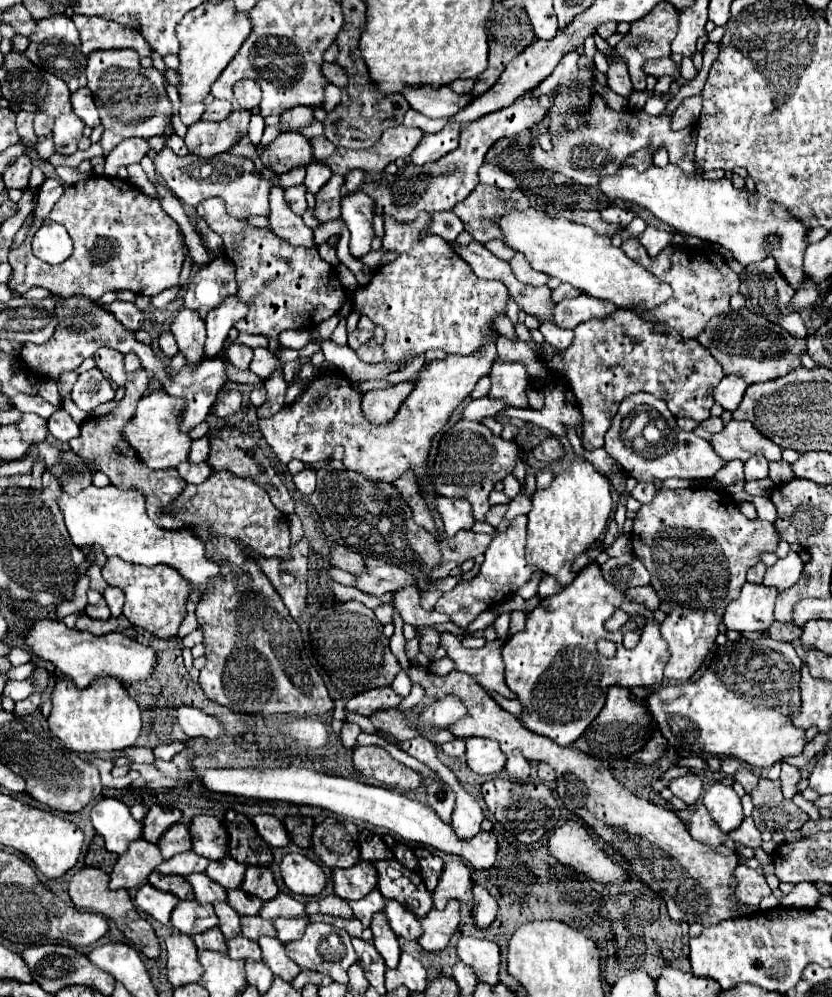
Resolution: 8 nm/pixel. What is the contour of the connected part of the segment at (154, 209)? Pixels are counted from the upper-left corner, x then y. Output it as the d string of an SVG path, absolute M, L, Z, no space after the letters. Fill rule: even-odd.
M93 176L67 186L61 200L53 206L49 220L67 228L73 240L73 254L57 266L37 260L31 252L31 240L43 226L43 220L33 222L25 242L19 246L21 252L9 252L13 272L7 286L13 296L41 286L59 296L81 294L99 300L105 292L131 290L143 296L157 296L167 288L179 286L179 272L185 258L179 226L155 198L145 196L129 180Z

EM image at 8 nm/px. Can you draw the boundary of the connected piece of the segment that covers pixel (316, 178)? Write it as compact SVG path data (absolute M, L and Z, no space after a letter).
M311 162L307 168L307 176L305 176L305 186L307 186L307 192L311 194L317 194L331 178L331 168L327 164L321 164L321 162Z

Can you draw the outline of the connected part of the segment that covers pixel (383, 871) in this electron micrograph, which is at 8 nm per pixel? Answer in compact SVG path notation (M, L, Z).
M377 860L375 868L379 876L377 888L385 898L405 904L415 916L425 916L431 910L433 898L419 874L407 870L397 860Z

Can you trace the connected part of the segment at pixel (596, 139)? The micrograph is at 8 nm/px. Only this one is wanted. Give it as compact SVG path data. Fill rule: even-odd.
M597 94L593 100L591 110L581 118L581 126L573 132L565 132L561 136L553 136L553 150L543 152L539 144L533 140L533 160L553 172L561 172L567 178L585 184L585 186L597 186L601 176L613 174L617 166L631 156L633 152L641 148L663 148L669 152L669 160L677 164L685 174L689 176L699 176L695 170L691 170L691 150L695 150L695 126L683 128L683 130L673 130L671 128L671 116L669 114L659 114L659 116L649 116L647 112L615 112Z

